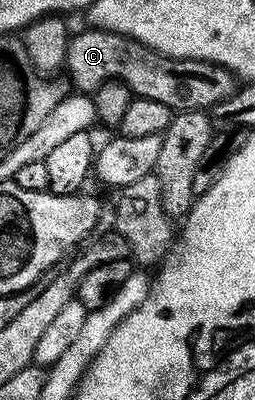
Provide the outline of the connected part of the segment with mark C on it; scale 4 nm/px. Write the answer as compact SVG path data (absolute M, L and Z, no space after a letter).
M91 26L85 29L85 32L80 32L77 36L75 33L68 42L66 73L72 79L72 84L76 87L73 89L77 93L95 94L107 80L121 80L131 90L133 97L150 98L173 110L194 112L211 110L237 90L237 77L221 64L211 64L205 60L175 60L129 36Z

